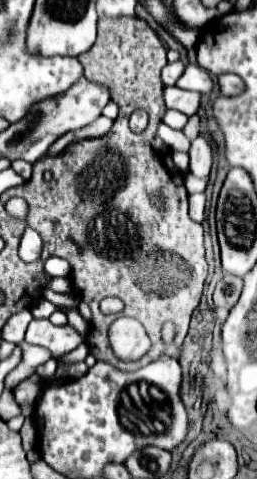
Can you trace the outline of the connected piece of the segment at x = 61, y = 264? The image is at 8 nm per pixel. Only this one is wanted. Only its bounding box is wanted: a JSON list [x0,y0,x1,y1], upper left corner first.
[44,256,70,278]

